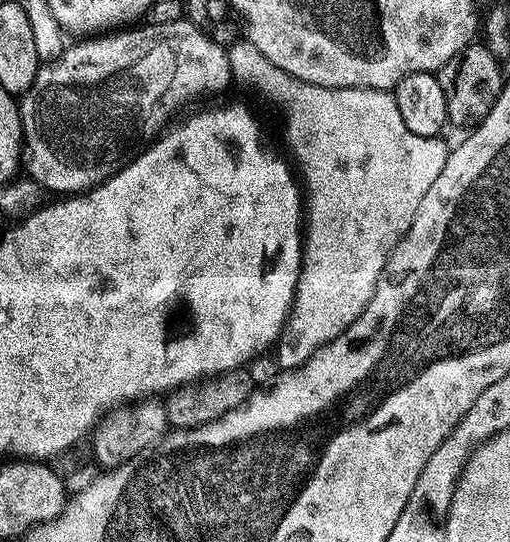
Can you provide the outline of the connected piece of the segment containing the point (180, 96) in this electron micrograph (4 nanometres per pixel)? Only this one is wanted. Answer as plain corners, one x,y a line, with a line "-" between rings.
178,20
168,22
162,26
145,24
142,30
131,30
135,28
125,28
120,32
109,32
104,36
89,36
84,40
77,40
74,44
66,45
65,50
57,59
52,62
44,63
38,69
35,80
31,88
20,95
19,105
21,107
21,160
23,170
34,182
41,185
42,191
49,192
54,190
57,196
72,196
83,194
86,190
92,190
101,182
107,181
112,174
117,174
125,167
126,162
130,161
146,144
153,141
170,125
173,113
177,106
184,102
189,102
192,98
197,98
200,94
213,94
216,90
224,88
231,82
231,71
229,68
229,55
226,47
216,42
202,27
188,20

